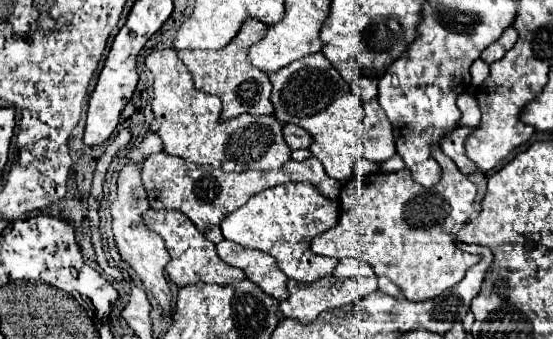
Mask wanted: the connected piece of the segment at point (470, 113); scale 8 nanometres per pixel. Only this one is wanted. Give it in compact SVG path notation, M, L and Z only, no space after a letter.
M464 92L458 96L458 108L462 112L460 124L458 126L468 126L468 128L476 128L480 122L480 108L476 102L476 96L470 92Z

